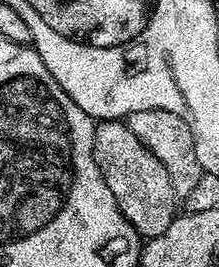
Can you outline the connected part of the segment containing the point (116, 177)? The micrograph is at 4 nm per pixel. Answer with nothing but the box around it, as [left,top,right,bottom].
[95,119,177,240]

